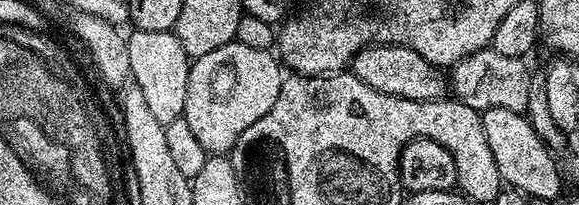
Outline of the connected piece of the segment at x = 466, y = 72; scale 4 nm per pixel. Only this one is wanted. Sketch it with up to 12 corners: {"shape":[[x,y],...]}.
{"shape":[[479,50],[451,67],[455,101],[524,114],[525,59]]}

